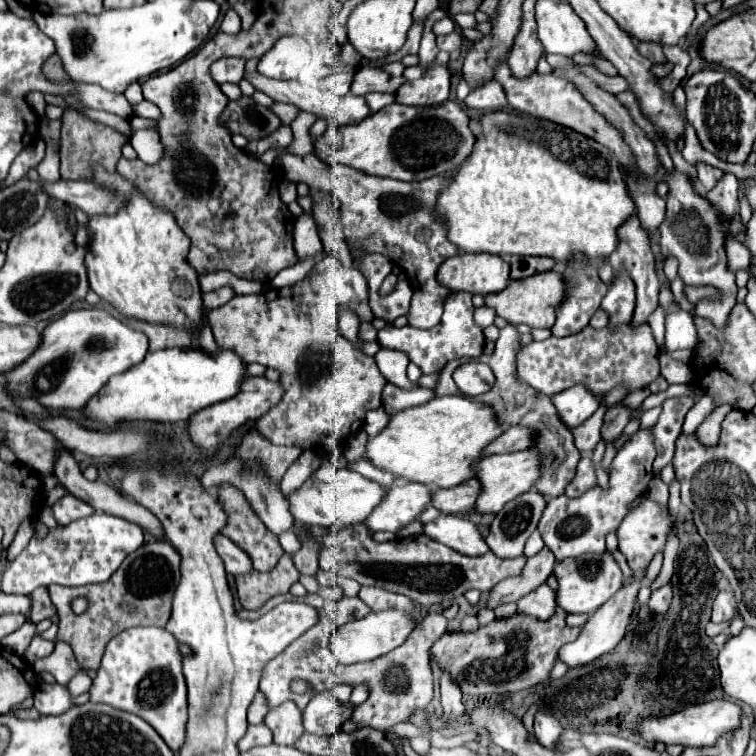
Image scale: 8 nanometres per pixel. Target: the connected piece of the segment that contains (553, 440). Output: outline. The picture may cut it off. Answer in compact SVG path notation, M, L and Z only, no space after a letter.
M507 325L499 331L499 339L495 343L495 353L493 355L481 355L481 363L487 363L493 369L497 381L495 381L491 391L477 395L473 399L491 405L501 427L523 425L523 427L531 427L535 431L535 439L533 439L531 449L535 449L539 453L539 459L541 459L541 475L535 481L535 489L539 493L543 493L547 499L551 499L551 497L563 495L567 483L575 477L575 467L581 459L581 453L573 445L571 431L559 421L555 405L551 403L551 399L547 395L535 391L529 383L519 381L517 367L515 367L515 355L519 353L519 347L523 347L519 337L521 337L521 333L517 331L517 327Z

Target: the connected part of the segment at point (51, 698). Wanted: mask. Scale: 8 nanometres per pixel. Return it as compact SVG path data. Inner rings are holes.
M39 683L39 687L33 693L35 697L35 709L41 715L61 715L71 707L71 695L67 687L59 683Z

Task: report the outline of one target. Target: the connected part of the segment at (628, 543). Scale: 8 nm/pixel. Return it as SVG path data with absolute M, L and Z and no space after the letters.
M651 499L641 501L619 525L617 529L617 539L619 539L619 551L625 555L627 565L635 571L641 573L647 569L647 565L651 563L651 559L657 553L665 551L665 543L669 539L669 535L673 533L673 521L669 515L669 509L665 505L659 505Z

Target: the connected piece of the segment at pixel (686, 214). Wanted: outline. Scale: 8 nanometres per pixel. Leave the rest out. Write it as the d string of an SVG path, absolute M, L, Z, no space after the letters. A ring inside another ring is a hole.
M659 167L657 173L653 175L655 183L665 181L669 187L667 193L667 213L665 221L659 225L659 245L661 245L661 255L663 259L675 257L679 261L677 275L685 285L709 285L715 287L721 297L719 299L701 299L695 303L695 315L705 317L713 321L713 325L723 327L727 321L729 311L737 303L737 285L735 285L735 273L727 267L727 253L725 253L725 239L727 239L727 229L729 225L721 221L713 205L693 189L689 179L679 173L667 173L665 167Z

